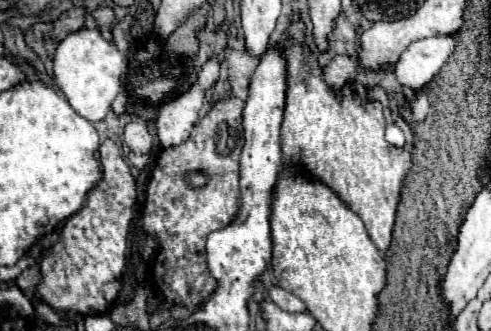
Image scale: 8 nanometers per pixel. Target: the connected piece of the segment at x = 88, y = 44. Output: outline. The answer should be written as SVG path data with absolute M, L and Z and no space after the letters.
M82 28L72 32L58 44L54 54L54 80L58 88L66 94L70 106L90 122L98 122L108 114L114 98L120 92L126 68L128 60L118 52L112 40L102 38L98 28Z

